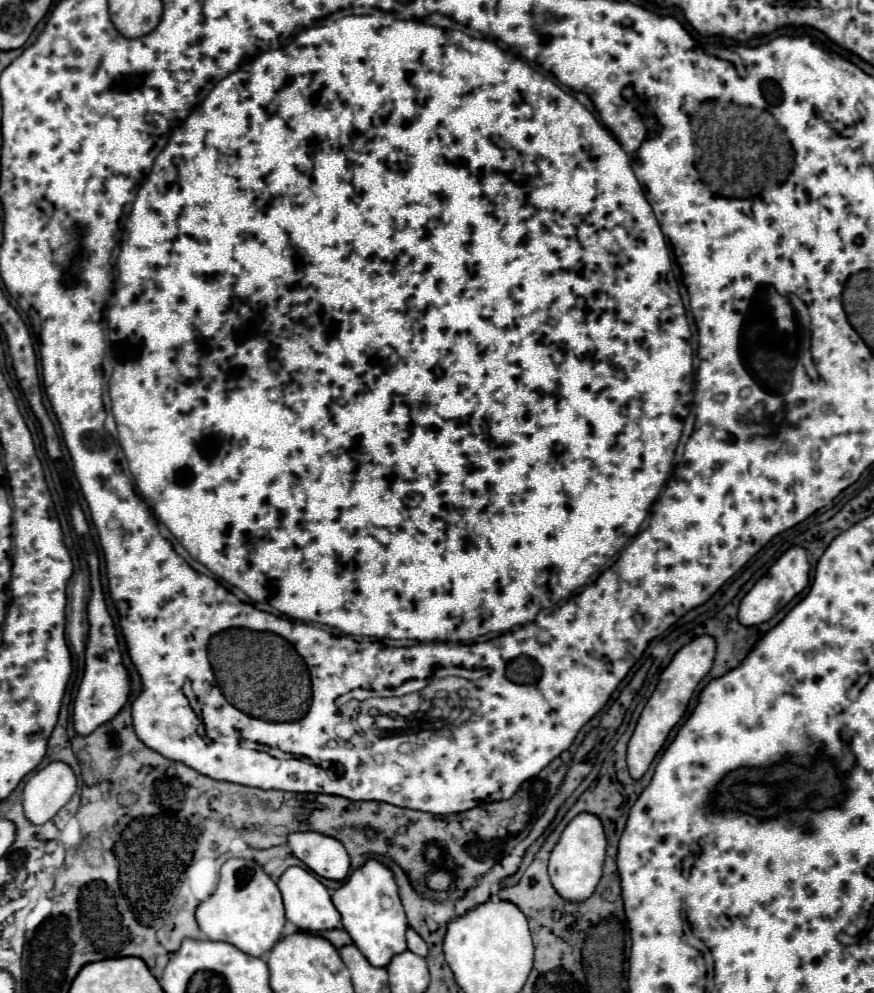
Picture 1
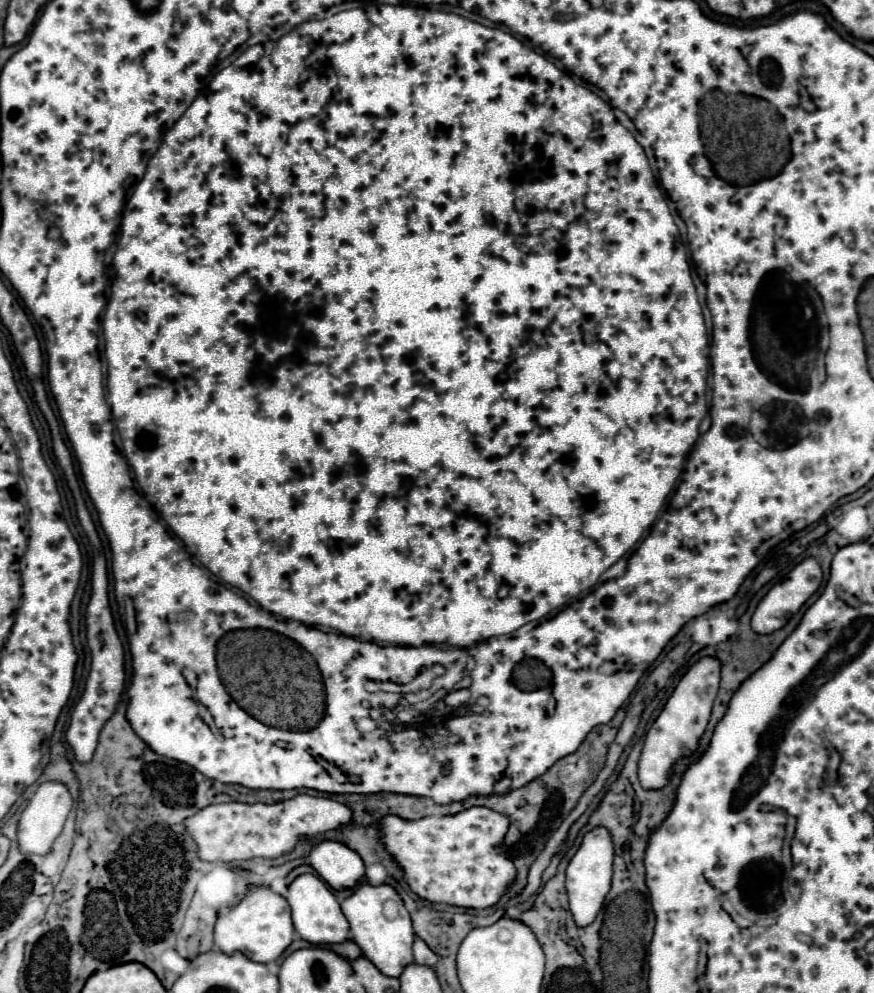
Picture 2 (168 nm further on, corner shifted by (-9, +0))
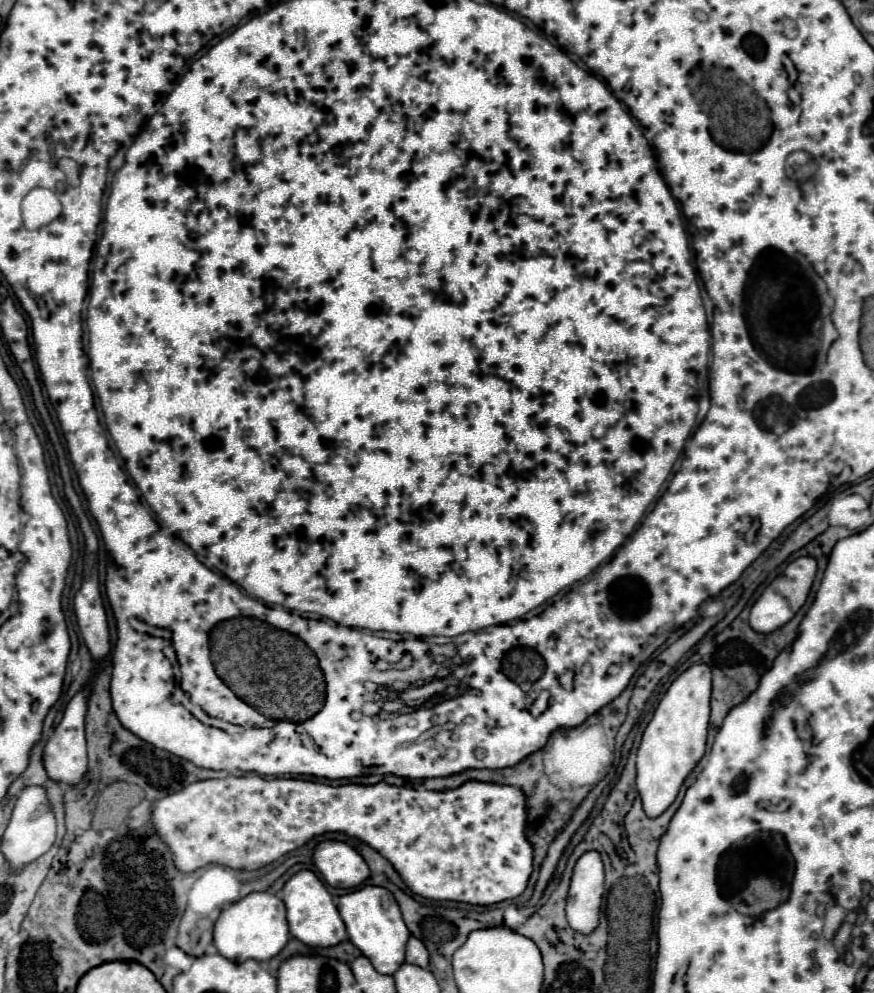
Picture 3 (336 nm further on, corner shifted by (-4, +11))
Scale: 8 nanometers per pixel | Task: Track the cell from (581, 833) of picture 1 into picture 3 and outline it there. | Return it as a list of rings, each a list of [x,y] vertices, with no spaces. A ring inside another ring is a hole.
[[[586,851],[574,865],[566,917],[574,931],[590,933],[598,925],[604,895],[604,863],[598,851]]]

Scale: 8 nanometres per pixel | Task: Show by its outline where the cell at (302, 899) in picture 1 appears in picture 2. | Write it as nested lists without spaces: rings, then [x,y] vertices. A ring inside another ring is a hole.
[[[313,874],[297,876],[293,880],[293,884],[289,886],[287,902],[293,910],[293,924],[295,924],[297,934],[303,940],[307,940],[309,944],[327,946],[327,944],[339,944],[339,942],[349,940],[349,922],[343,916],[333,892],[329,890],[329,886],[321,878],[313,876]]]

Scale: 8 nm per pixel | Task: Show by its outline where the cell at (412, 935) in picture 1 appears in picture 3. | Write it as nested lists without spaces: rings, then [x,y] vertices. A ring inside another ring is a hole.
[[[412,935],[410,941],[408,941],[408,947],[406,947],[406,963],[428,967],[428,957],[430,955],[428,955],[424,943]]]

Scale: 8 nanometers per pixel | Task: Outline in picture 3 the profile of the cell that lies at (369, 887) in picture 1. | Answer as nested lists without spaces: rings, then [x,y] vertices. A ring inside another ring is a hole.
[[[364,885],[352,893],[346,893],[338,897],[338,911],[340,917],[346,923],[348,939],[370,959],[374,969],[384,975],[392,975],[402,963],[404,963],[404,951],[406,951],[406,941],[410,937],[410,931],[402,919],[400,907],[394,899],[394,895],[376,885]],[[388,897],[388,907],[382,905],[382,899]]]

